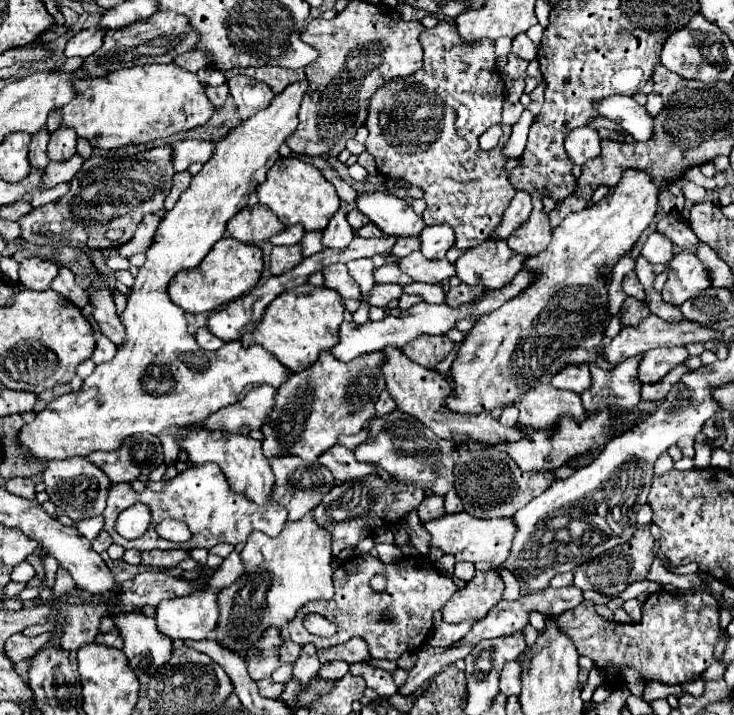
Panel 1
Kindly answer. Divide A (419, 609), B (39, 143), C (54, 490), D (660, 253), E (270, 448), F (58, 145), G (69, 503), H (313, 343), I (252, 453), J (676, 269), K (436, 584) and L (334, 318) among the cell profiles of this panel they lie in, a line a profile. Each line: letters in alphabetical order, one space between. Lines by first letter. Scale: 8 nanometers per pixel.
A K
B
C G
D
E
F
H L
I
J

